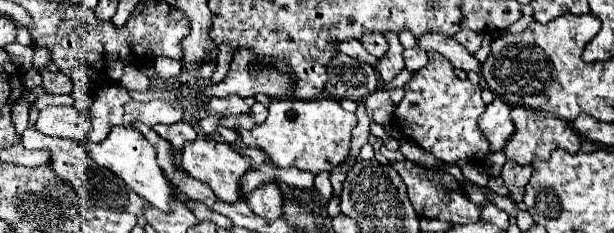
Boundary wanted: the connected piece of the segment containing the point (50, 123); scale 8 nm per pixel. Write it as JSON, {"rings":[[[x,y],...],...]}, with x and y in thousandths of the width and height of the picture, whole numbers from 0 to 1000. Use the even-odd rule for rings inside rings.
{"rings":[[[75,459],[65,476],[59,554],[78,588],[114,597],[134,614],[147,562],[147,502],[114,459]]]}

